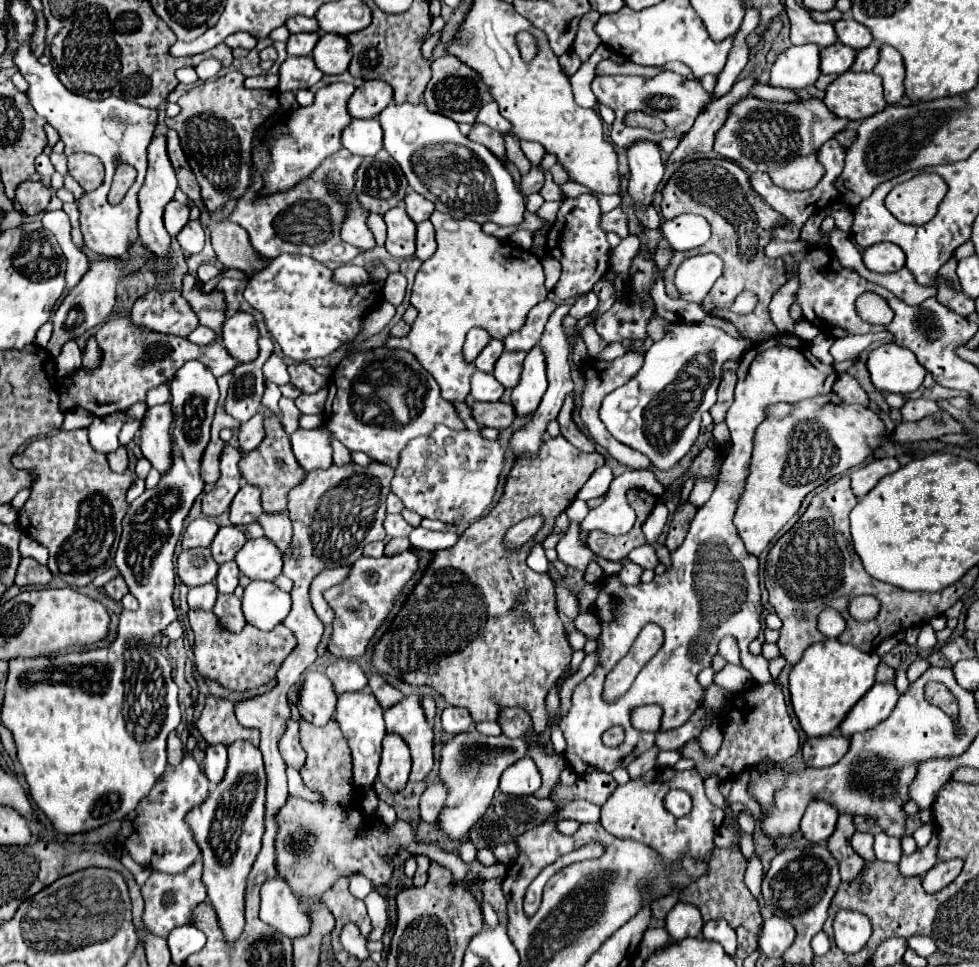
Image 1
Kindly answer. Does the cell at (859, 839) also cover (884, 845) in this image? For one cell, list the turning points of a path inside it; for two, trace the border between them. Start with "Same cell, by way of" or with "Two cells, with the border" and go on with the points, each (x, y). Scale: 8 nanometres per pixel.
Two cells, with the border (874, 835), (873, 848), (876, 859)

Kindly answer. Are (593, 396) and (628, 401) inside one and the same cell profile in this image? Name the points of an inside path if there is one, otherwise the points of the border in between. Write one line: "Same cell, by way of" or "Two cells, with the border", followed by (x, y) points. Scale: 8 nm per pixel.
Two cells, with the border (619, 388), (613, 390), (603, 400), (599, 410), (600, 419), (607, 427), (607, 430), (620, 443), (626, 444), (633, 448), (633, 450), (644, 454)

